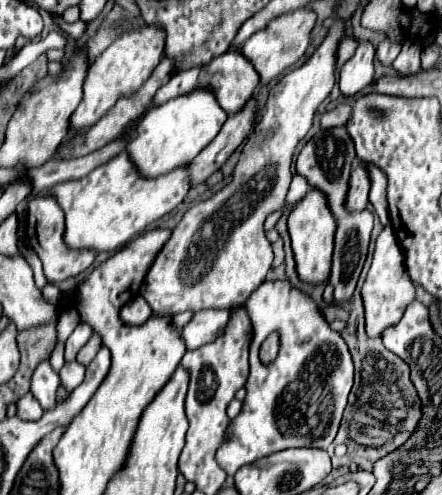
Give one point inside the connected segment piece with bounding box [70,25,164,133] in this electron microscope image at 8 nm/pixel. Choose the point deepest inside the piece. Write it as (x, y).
(127, 64)

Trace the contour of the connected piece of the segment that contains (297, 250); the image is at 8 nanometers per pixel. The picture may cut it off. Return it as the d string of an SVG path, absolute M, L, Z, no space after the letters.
M308 189L306 197L302 201L298 201L288 215L288 233L292 239L298 277L302 281L320 283L330 275L334 229L336 229L334 215L330 213L330 207L326 205L326 197L322 197L322 193L318 193L318 189Z

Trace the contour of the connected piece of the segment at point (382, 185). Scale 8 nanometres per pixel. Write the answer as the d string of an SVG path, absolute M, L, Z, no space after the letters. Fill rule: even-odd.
M364 163L370 169L370 203L374 205L376 215L380 217L382 225L390 223L388 217L388 201L386 201L386 173L378 169L374 163Z

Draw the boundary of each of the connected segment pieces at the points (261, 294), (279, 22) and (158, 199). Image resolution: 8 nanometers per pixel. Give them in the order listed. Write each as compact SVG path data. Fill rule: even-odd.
M288 279L264 281L246 301L244 309L254 325L254 339L249 346L248 393L242 411L230 421L226 441L222 441L216 453L218 465L228 475L234 475L246 463L254 463L282 449L326 449L336 437L354 383L354 365L346 341L330 329L318 303L292 287ZM256 323L274 323L274 329L272 325L258 325L256 329ZM272 332L279 333L280 353L267 365L260 360L259 351L262 341Z
M298 9L294 13L286 13L282 17L276 17L268 23L266 29L256 31L242 47L242 55L254 65L254 69L260 75L262 85L268 85L272 79L276 79L282 71L290 69L306 51L310 43L310 31L314 27L316 13L308 9Z
M122 151L108 163L96 167L78 181L66 181L48 189L60 201L66 213L64 241L70 249L94 249L96 253L110 253L126 245L134 235L140 235L150 223L170 213L186 197L188 169L176 169L156 179L138 177L128 153Z

